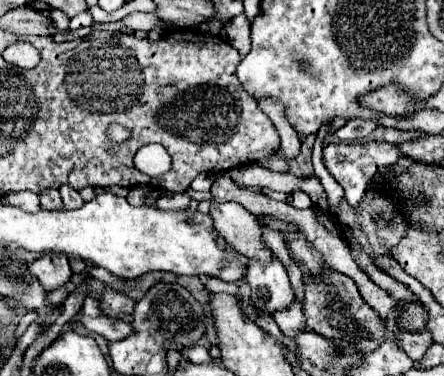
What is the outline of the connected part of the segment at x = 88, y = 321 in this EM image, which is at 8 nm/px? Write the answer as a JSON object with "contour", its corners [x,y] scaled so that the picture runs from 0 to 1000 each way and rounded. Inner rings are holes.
{"contour":[[[185,840],[180,856],[194,878],[216,883],[225,894],[234,894],[239,904],[266,904],[266,899],[284,899],[297,883],[297,867],[288,867],[279,851],[266,846],[248,846],[248,840]]]}

